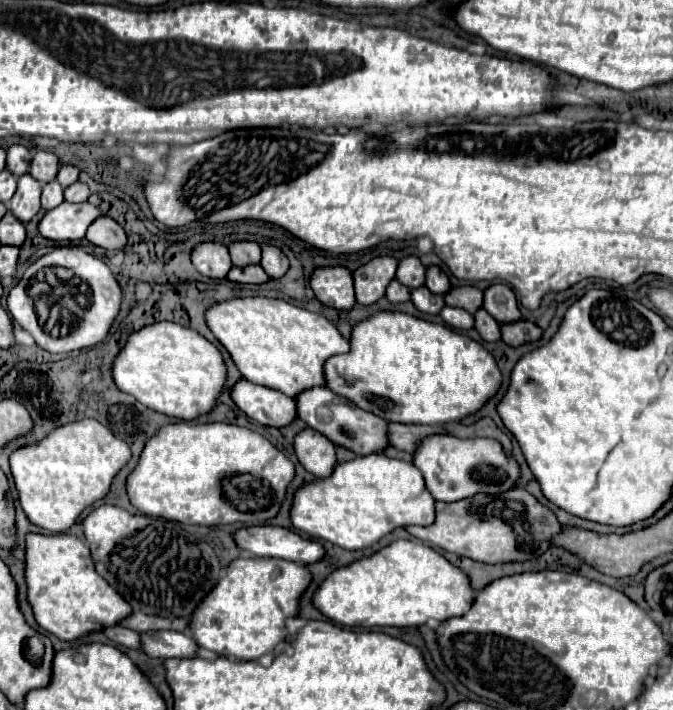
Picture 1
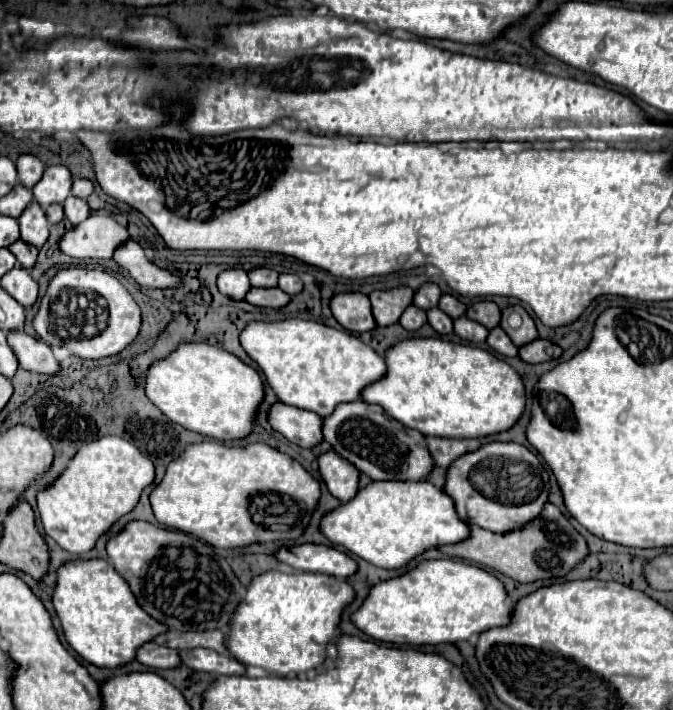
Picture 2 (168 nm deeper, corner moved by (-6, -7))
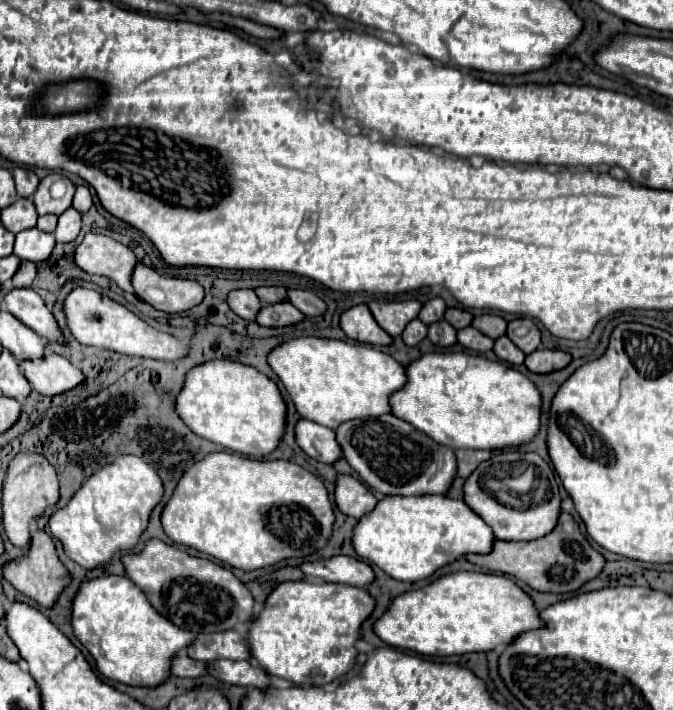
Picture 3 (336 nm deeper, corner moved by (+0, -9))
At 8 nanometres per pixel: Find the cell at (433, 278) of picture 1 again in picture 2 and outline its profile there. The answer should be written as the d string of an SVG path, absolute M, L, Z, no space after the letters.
M443 295L441 301L439 301L439 309L445 311L451 319L459 319L467 311L467 307L457 297L453 297L453 295Z

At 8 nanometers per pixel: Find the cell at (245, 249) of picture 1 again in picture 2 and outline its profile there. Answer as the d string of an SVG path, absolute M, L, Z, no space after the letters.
M259 267L249 271L249 279L253 287L277 287L277 271L267 269L267 267Z

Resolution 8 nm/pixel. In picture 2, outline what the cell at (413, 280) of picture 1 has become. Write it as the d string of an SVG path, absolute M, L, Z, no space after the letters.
M425 283L425 285L415 293L413 303L415 303L417 307L421 307L423 311L429 311L431 307L437 307L437 305L439 305L439 297L441 297L441 289L439 289L435 283Z

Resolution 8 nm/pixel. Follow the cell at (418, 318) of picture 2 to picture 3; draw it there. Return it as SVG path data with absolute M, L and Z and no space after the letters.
M413 319L413 321L409 321L409 325L405 327L401 337L407 345L417 345L425 335L427 335L427 325L419 319Z

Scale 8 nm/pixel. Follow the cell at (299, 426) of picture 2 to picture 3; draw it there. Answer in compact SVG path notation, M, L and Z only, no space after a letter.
M299 419L295 423L295 441L309 457L317 461L333 463L341 457L341 449L335 441L335 431L309 419Z

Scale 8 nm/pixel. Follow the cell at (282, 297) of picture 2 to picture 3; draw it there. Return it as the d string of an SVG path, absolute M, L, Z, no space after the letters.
M281 301L281 303L273 303L273 305L263 305L257 313L257 323L259 325L267 325L267 327L283 327L283 325L291 325L301 321L305 315L295 309L291 303Z

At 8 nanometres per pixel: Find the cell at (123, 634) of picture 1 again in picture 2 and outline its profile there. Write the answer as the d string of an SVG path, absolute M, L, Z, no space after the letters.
M145 643L137 651L137 661L141 661L147 667L153 667L153 669L175 669L181 665L179 651L157 645L157 643Z

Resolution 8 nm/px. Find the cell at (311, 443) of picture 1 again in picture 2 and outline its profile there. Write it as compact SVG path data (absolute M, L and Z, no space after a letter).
M335 451L325 453L319 457L319 471L327 483L327 489L333 497L347 503L359 491L359 471L353 463L345 457L337 455Z

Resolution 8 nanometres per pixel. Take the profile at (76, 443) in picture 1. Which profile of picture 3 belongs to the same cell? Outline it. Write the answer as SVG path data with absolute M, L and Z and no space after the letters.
M117 455L115 461L93 471L69 503L49 517L51 535L63 543L69 559L85 569L103 567L115 551L127 553L145 531L151 509L163 497L159 475L141 457Z

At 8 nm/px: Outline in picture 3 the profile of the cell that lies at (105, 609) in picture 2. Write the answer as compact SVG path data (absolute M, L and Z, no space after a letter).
M123 575L85 579L71 599L71 627L75 637L95 659L101 675L135 687L153 687L165 681L169 677L171 657L193 641L189 631L165 621Z

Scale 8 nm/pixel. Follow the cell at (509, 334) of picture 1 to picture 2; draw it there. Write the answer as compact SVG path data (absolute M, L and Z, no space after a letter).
M535 339L529 345L523 345L519 349L519 357L525 363L543 363L543 361L551 361L551 359L559 359L563 353L563 349L551 341L545 339Z

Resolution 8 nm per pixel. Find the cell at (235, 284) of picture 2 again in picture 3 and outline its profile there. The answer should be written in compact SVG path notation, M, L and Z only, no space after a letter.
M235 289L227 295L227 303L231 311L235 311L239 317L253 321L257 315L257 309L261 309L261 301L253 293L253 289Z

